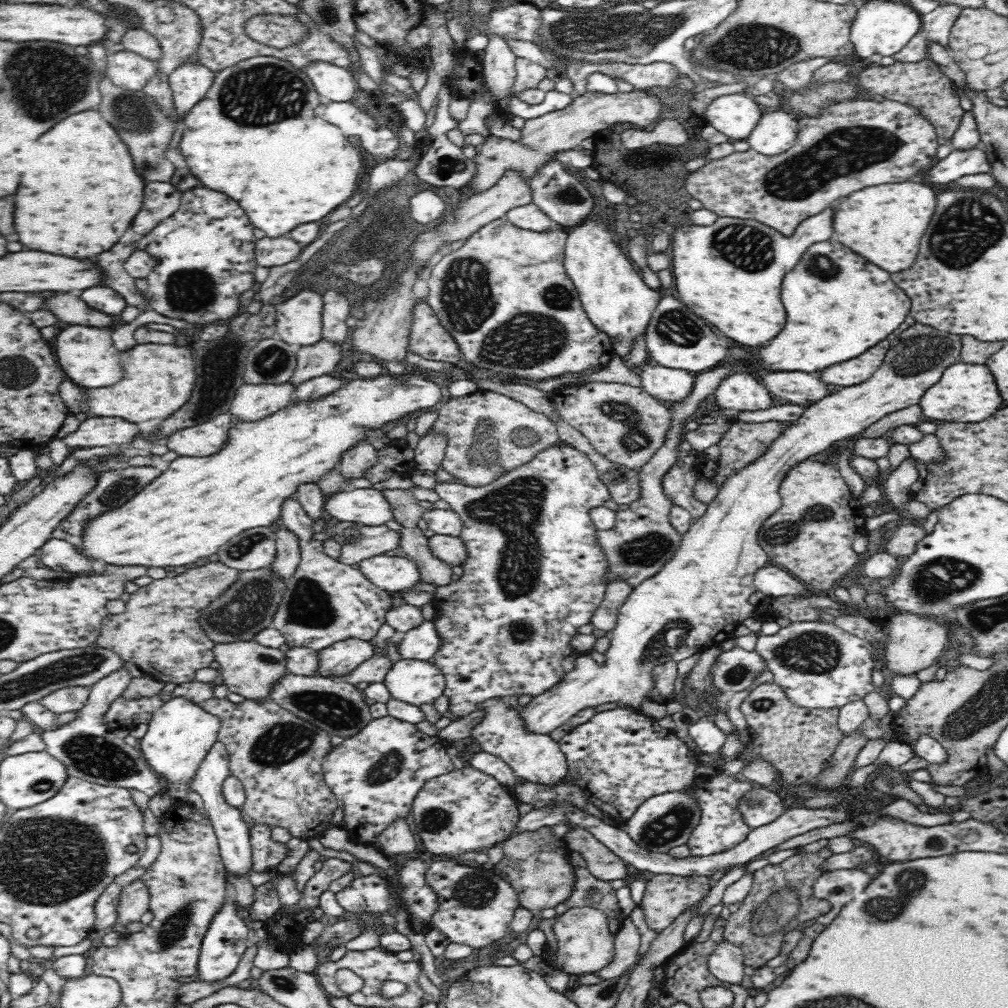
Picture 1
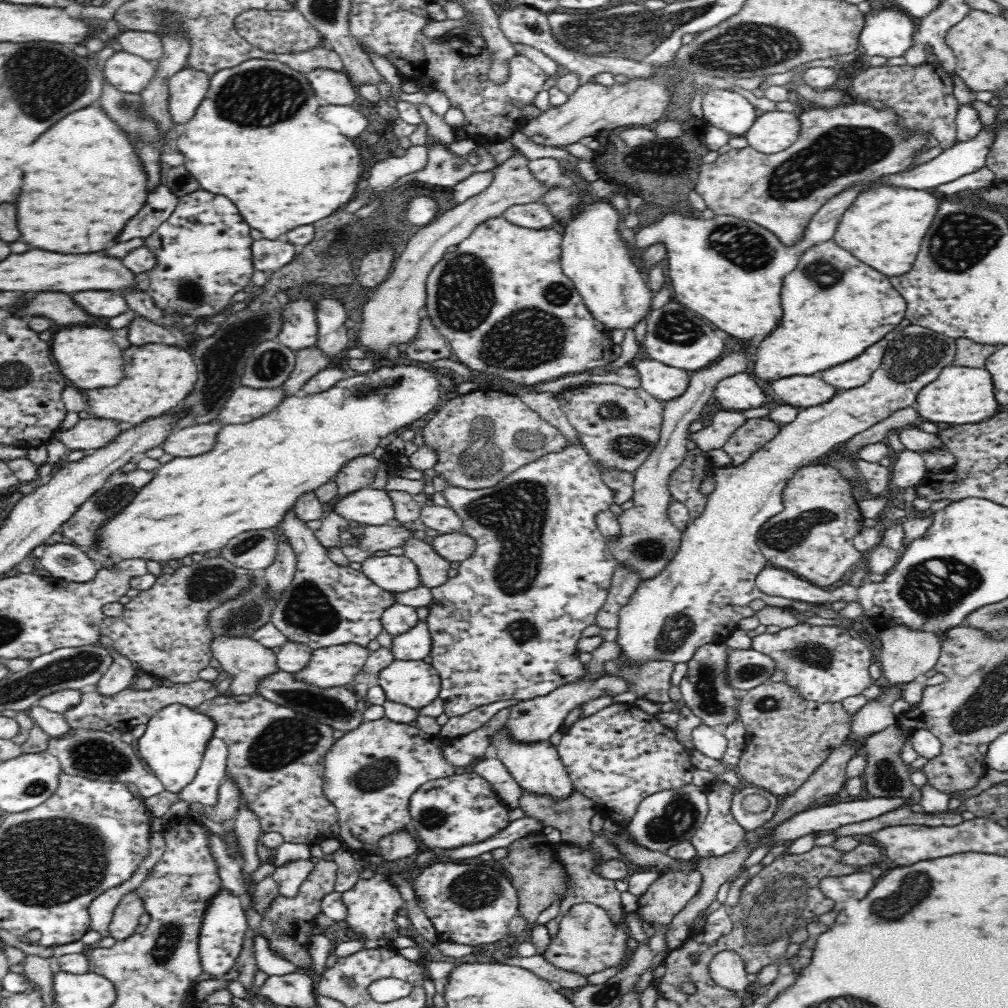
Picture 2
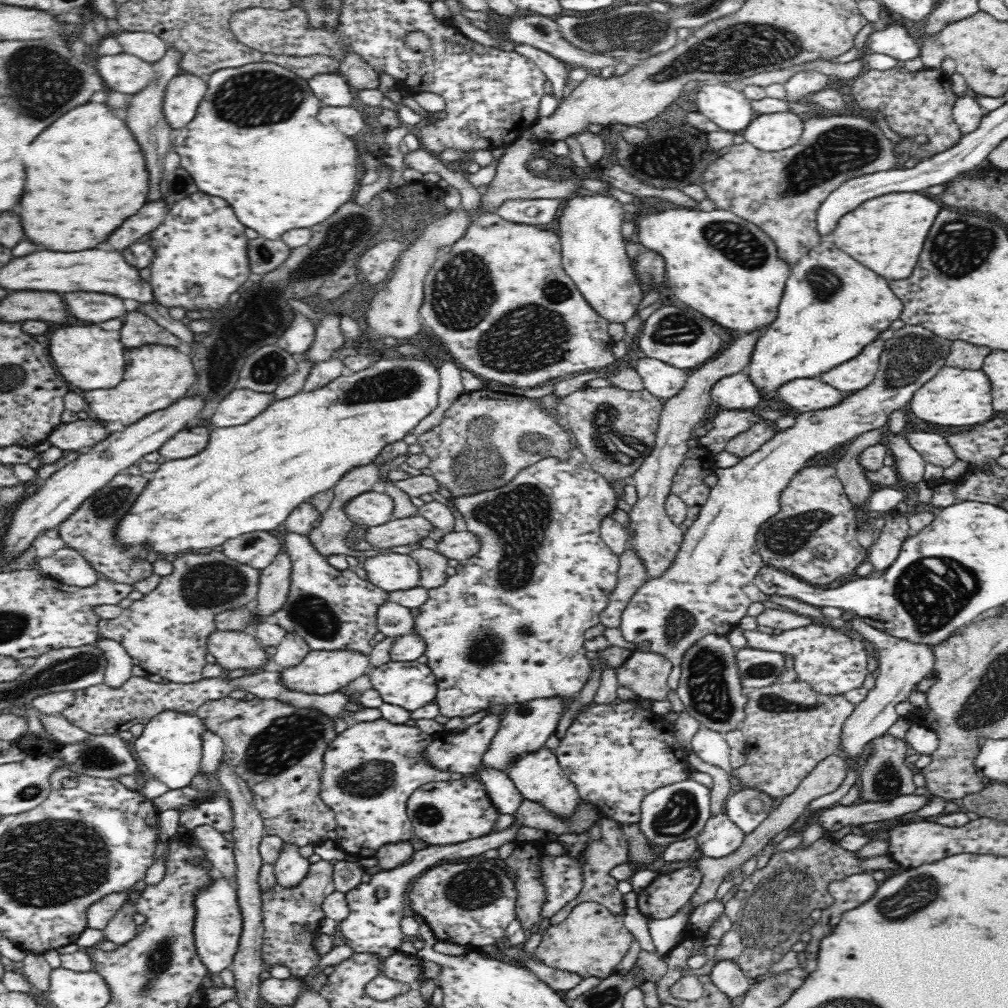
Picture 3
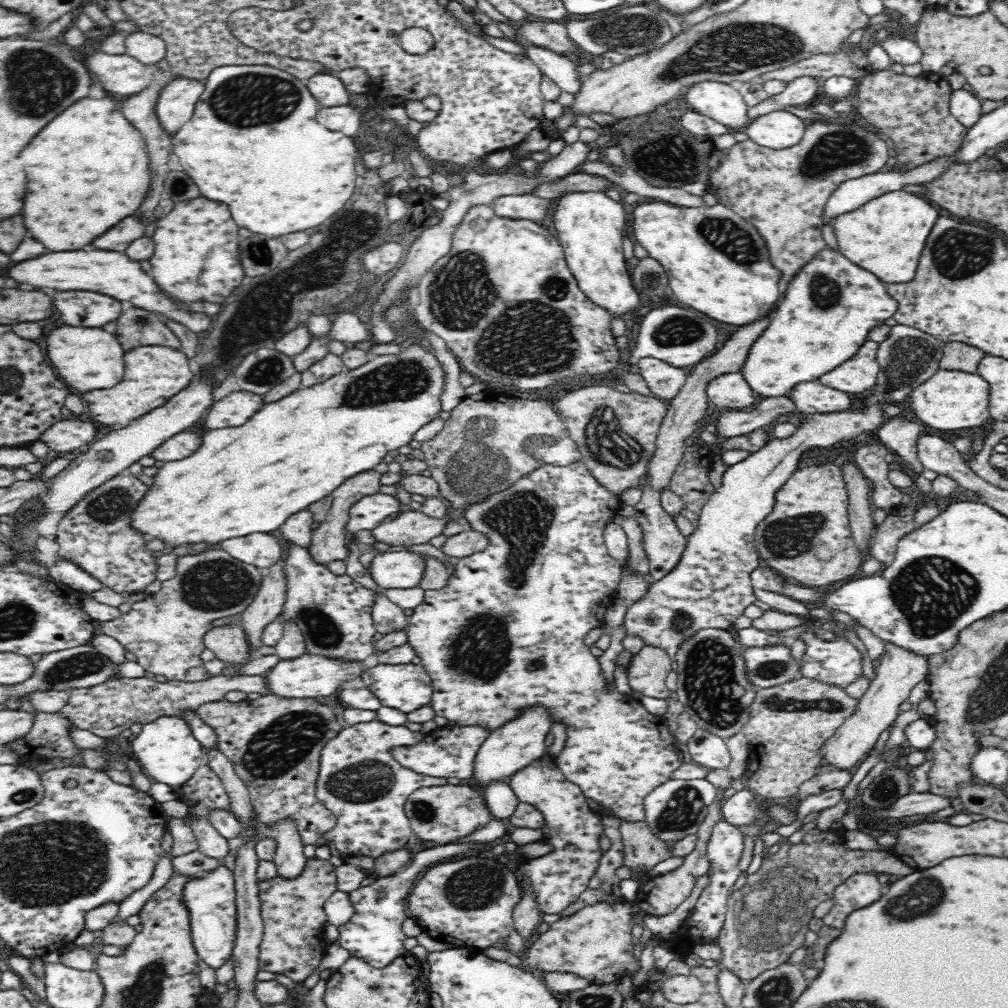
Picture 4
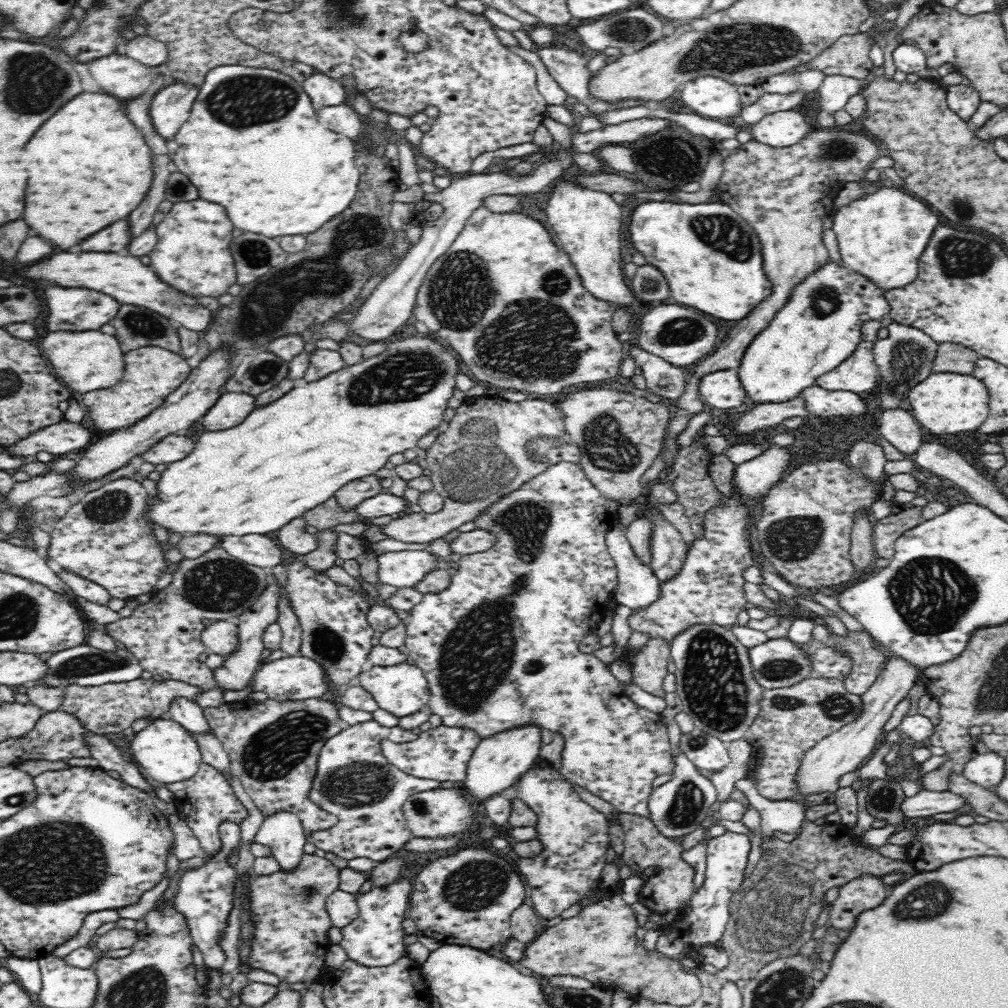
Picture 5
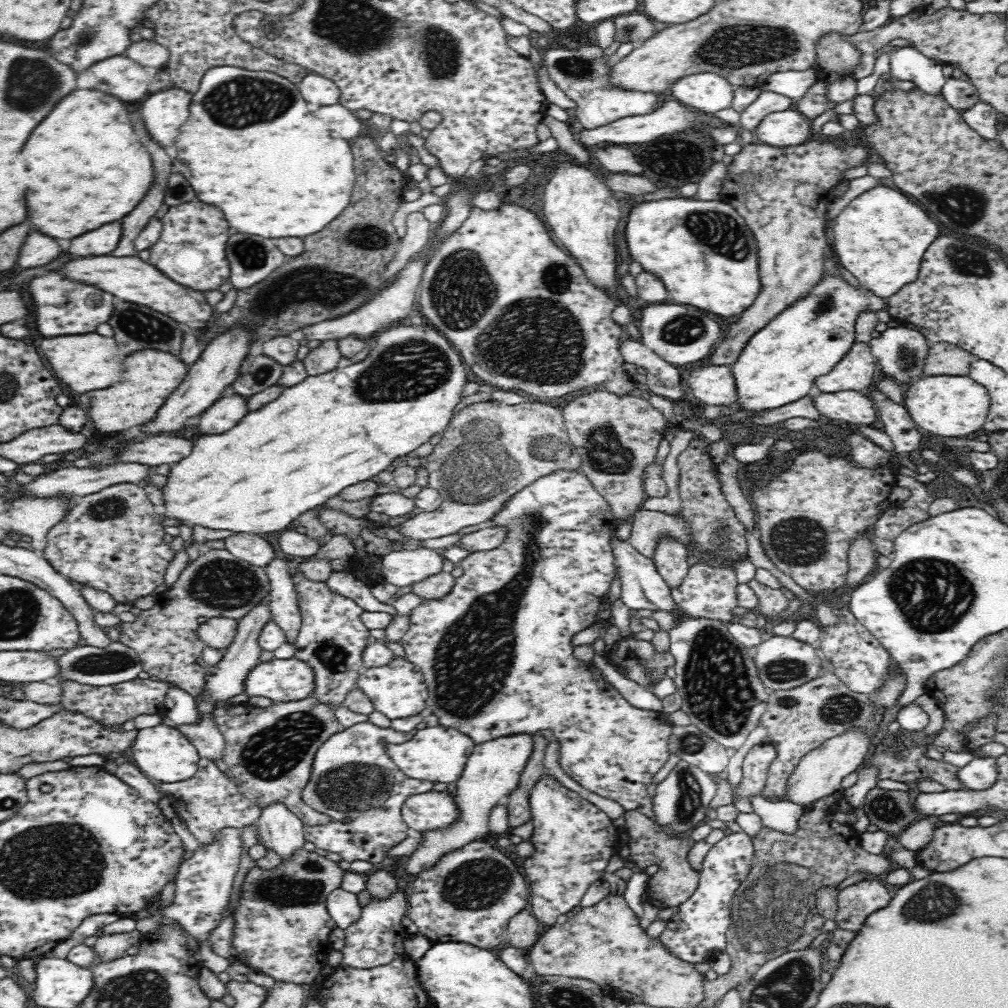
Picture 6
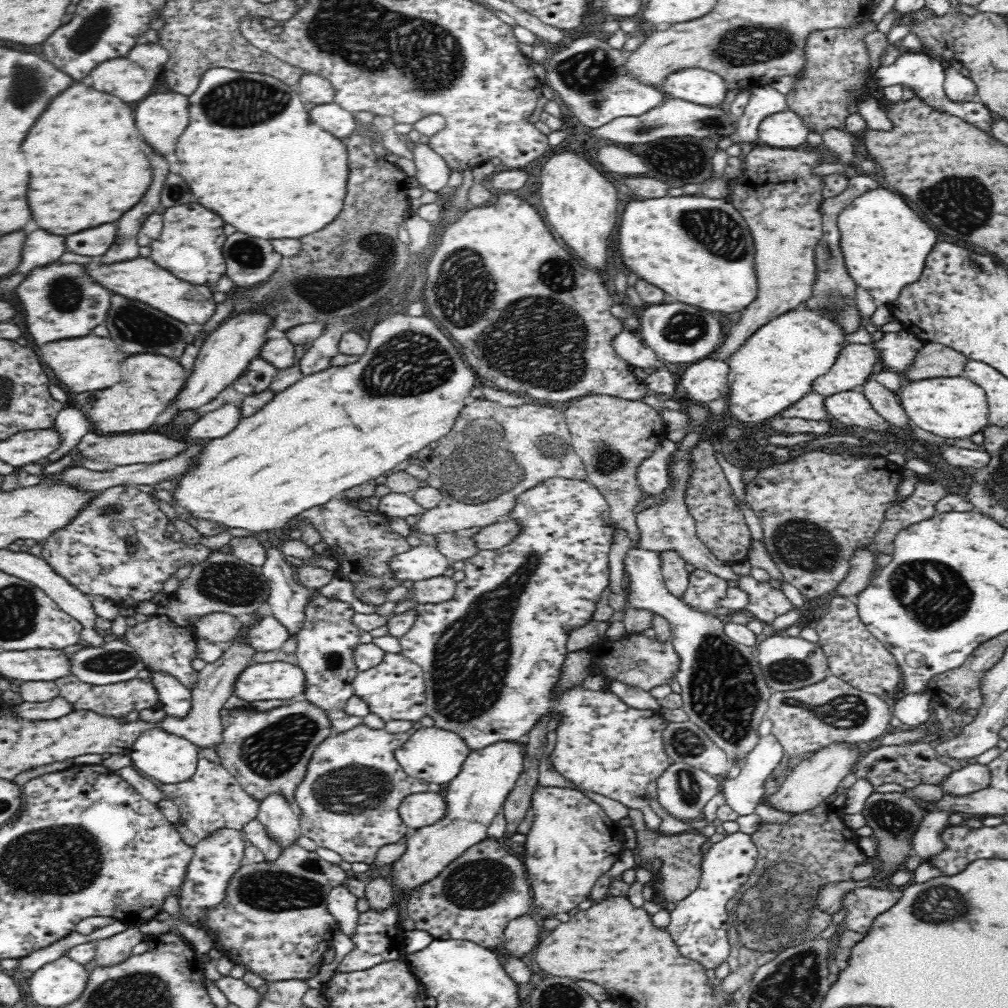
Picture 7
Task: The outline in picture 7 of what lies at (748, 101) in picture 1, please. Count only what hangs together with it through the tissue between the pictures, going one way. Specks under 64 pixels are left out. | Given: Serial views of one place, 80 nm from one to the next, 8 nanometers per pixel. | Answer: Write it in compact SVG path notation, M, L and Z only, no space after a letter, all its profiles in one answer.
M689 68L672 73L661 90L672 98L706 107L719 107L730 91L727 82L710 70Z

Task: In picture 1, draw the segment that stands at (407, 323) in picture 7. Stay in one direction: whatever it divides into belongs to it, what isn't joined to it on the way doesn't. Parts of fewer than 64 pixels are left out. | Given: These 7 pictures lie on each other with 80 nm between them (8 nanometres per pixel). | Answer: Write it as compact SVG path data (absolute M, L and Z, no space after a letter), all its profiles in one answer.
M389 373L377 376L375 379L362 379L354 376L350 376L345 380L345 383L335 392L328 396L322 397L315 401L302 401L296 404L290 404L284 410L276 412L267 418L257 420L254 422L241 422L236 426L233 426L227 434L227 443L220 449L216 454L206 455L203 457L177 457L175 460L169 462L169 467L164 471L158 478L155 478L148 486L145 486L138 494L132 497L132 500L128 500L124 506L118 506L109 510L108 512L102 512L94 518L90 518L82 530L81 536L81 547L76 547L82 555L86 557L90 556L90 563L95 560L104 560L107 565L116 566L142 566L147 569L151 566L157 566L165 568L167 566L184 566L192 564L200 558L208 557L210 554L216 553L216 550L226 544L232 536L240 534L242 530L248 530L248 528L256 528L256 526L270 526L274 524L278 518L280 518L280 508L282 508L282 502L292 496L298 488L298 484L302 482L318 482L322 474L326 474L326 470L336 466L336 462L341 459L342 452L348 450L352 444L356 444L358 440L366 440L366 430L370 428L384 428L388 422L394 422L398 418L406 418L411 415L412 412L422 412L427 409L432 409L440 402L442 394L440 393L440 386L430 381L430 379L424 376L415 376L413 373L408 373L405 376L392 376Z

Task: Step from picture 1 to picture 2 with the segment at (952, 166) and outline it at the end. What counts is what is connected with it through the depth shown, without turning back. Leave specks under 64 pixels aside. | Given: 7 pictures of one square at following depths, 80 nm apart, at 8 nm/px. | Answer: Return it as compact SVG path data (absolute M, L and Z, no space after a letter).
M980 131L980 134L974 139L970 139L970 142L956 143L951 148L946 149L943 154L930 160L925 164L918 165L914 170L910 172L902 172L902 174L892 174L888 176L882 184L893 184L894 186L905 186L906 188L916 188L916 190L935 190L940 184L946 184L946 182L952 182L961 176L966 174L972 174L980 168L986 168L987 155L990 153L990 146L993 144L995 136L992 131Z

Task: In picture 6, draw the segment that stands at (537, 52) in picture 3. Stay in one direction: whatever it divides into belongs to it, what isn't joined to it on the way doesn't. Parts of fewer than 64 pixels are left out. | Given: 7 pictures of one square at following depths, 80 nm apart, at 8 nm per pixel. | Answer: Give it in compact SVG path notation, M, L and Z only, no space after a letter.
M630 42L621 43L617 51L613 54L614 59L606 62L602 59L604 49L599 45L590 46L586 44L584 49L550 48L540 51L542 63L547 68L550 78L558 85L560 90L566 93L576 104L576 114L582 128L592 130L605 124L610 124L619 118L627 116L648 114L652 106L656 104L654 93L644 93L638 91L622 90L612 87L608 81L610 65L613 61L627 56L633 51Z

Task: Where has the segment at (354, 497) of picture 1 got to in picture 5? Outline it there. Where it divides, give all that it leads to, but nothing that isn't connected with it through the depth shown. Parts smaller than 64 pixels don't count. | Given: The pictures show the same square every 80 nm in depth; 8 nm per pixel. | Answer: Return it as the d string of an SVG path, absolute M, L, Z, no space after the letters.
M392 493L376 494L372 498L362 500L358 506L353 508L362 516L361 520L341 524L338 526L338 530L352 536L359 536L373 524L374 518L386 516L386 514L394 517L403 514L403 510L406 510L406 504L410 504L406 498L395 496Z

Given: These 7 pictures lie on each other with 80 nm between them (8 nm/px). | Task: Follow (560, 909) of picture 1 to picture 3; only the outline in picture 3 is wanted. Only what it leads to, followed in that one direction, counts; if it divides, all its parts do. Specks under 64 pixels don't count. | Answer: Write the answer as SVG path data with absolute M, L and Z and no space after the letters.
M602 816L598 820L598 823L601 828L601 837L599 839L590 840L590 842L586 844L586 848L584 848L580 854L567 854L566 847L559 844L558 841L548 842L544 845L544 856L570 855L570 857L574 857L574 859L578 861L578 865L582 867L582 870L580 870L580 873L582 873L582 890L580 890L579 894L573 900L570 900L562 910L559 910L554 916L551 916L550 926L557 925L565 918L568 918L570 910L572 910L574 906L578 906L581 902L597 902L606 907L610 913L614 915L624 914L625 912L623 895L619 892L617 887L619 881L612 878L609 874L614 866L628 861L629 846L623 833L623 824L606 816Z

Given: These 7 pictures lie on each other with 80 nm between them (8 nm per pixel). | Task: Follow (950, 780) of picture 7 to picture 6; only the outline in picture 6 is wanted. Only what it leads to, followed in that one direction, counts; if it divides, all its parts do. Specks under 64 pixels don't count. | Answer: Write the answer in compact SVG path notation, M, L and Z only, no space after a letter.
M974 757L965 766L958 768L958 778L970 790L990 788L998 778L997 758Z

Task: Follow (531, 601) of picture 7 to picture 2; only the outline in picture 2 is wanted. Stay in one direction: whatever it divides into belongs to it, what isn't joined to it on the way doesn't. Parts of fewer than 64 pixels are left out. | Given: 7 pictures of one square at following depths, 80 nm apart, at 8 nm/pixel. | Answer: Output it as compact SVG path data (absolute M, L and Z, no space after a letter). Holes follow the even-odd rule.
M566 444L566 448L558 452L546 452L538 460L517 468L494 486L470 490L447 483L447 486L440 491L447 500L447 506L454 509L454 512L462 519L463 531L461 532L474 539L476 543L471 557L460 563L457 576L449 578L448 582L442 583L442 586L431 589L433 599L428 606L430 618L426 622L428 622L428 629L432 633L434 642L430 658L432 658L432 666L442 679L439 698L444 701L444 710L449 718L462 716L479 706L499 700L513 700L517 703L545 696L560 686L584 677L584 665L579 660L580 653L577 645L580 638L583 637L582 630L595 625L598 610L606 602L606 592L610 588L616 569L616 559L610 553L604 541L604 535L599 531L594 520L598 512L608 510L610 504L614 503L612 489L603 482L603 479L599 465L591 459L584 446ZM635 704L608 705L592 716L579 718L556 747L575 790L594 801L596 809L606 818L621 825L630 821L640 802L647 796L690 784L695 769L690 750L677 739L675 729L664 727L656 715L640 710Z

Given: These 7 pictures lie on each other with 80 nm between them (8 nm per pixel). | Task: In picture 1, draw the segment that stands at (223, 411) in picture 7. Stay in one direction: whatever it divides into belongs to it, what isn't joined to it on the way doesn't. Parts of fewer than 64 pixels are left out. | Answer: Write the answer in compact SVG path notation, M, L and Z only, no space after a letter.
M290 381L282 384L240 385L232 394L230 414L241 422L254 422L276 414L292 404L296 384Z

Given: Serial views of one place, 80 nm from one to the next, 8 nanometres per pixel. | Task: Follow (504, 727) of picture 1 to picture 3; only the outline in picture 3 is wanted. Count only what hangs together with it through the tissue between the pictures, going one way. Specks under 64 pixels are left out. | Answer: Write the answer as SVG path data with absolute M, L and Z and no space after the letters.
M546 745L541 750L522 754L522 757L515 759L506 768L506 773L524 798L541 802L548 811L553 812L560 818L568 820L566 816L570 816L576 810L576 804L581 800L578 789L576 789L577 786L566 776L563 768L560 767L555 750Z

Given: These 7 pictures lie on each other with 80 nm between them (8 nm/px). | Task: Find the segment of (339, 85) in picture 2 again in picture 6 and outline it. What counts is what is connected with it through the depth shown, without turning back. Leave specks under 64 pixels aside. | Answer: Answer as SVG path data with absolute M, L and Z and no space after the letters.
M310 72L297 85L312 108L335 105L340 102L341 90L335 82L318 73Z

